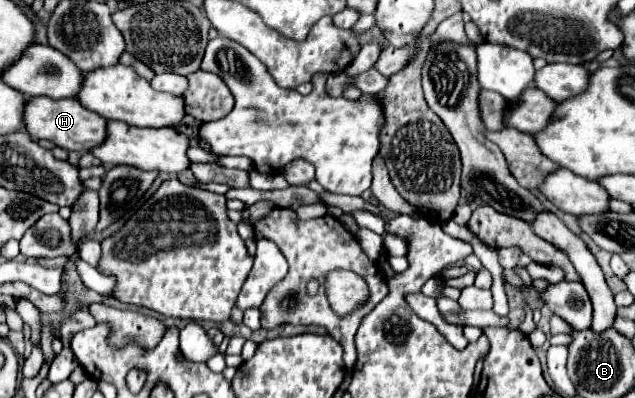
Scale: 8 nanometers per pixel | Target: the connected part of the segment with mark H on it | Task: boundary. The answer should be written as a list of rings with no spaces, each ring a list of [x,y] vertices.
[[[31,97],[25,107],[25,129],[33,139],[49,139],[67,151],[91,151],[105,143],[107,119],[83,107],[77,99],[45,99]]]

